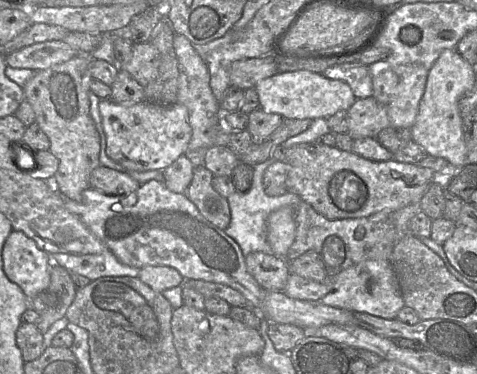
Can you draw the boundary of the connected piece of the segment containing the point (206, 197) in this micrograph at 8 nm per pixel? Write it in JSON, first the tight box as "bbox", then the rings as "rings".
{"bbox":[185,167,230,231],"rings":[[[194,167],[192,181],[185,192],[185,196],[197,207],[202,216],[224,231],[230,223],[230,210],[226,198],[221,197],[212,188],[211,181],[213,177],[213,174],[205,167]]]}

